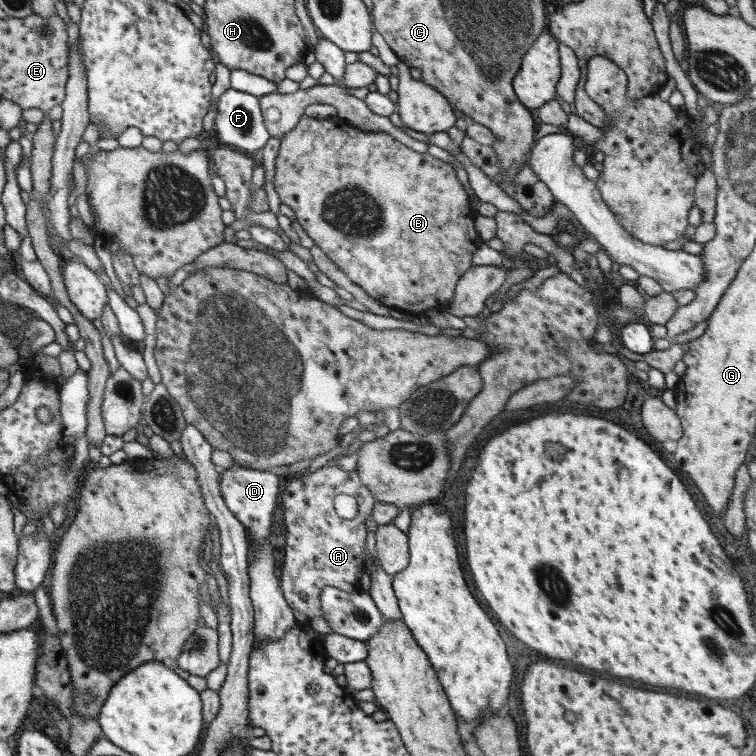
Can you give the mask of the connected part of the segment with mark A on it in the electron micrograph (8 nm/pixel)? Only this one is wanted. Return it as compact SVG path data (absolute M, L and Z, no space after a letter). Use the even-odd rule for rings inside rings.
M339 465L325 466L314 473L306 472L293 478L287 482L281 497L287 531L284 566L280 574L284 598L309 621L323 618L320 593L325 586L346 592L363 592L358 585L358 572L365 570L365 521L372 515L377 501L372 498L356 470L346 471ZM338 494L348 494L358 500L358 517L352 520L338 518L334 512L334 496Z

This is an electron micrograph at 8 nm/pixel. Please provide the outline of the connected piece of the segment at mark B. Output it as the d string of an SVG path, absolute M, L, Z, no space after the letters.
M302 115L300 122L287 132L280 142L280 150L276 163L274 186L282 204L290 206L296 213L297 221L302 225L306 234L314 240L330 260L346 273L354 284L372 298L379 300L384 306L399 308L402 312L412 316L426 316L428 309L443 309L449 307L449 301L454 297L456 283L460 277L472 266L472 254L484 242L475 227L475 215L470 206L469 196L464 191L462 183L456 177L454 166L435 158L429 153L420 154L398 142L387 132L366 132L349 125L338 116L329 119L316 119Z

